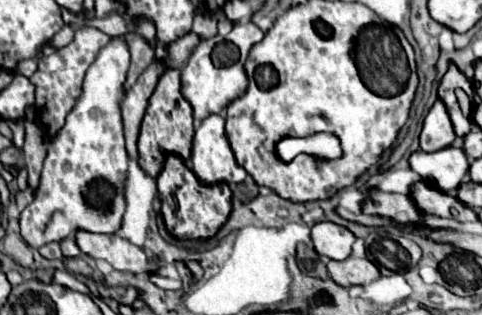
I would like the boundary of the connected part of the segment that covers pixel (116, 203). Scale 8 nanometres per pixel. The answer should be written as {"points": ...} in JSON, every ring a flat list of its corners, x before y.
{"points":[[126,33,112,37,110,43,100,49,100,53,96,55,96,61,90,65,84,77,82,95,78,97,74,109,68,113,64,127,50,139,48,155,44,159,40,185,34,193,34,201,26,205,26,209,20,213,20,235,34,249,40,249,42,245,52,241,62,241,76,231,110,235,110,233,116,233,122,225,122,217,126,211,124,183,128,175,128,151,126,151,126,139,124,139,124,121,122,121,120,101,124,97,124,83,126,83,126,73,130,67,130,49,124,37]]}

